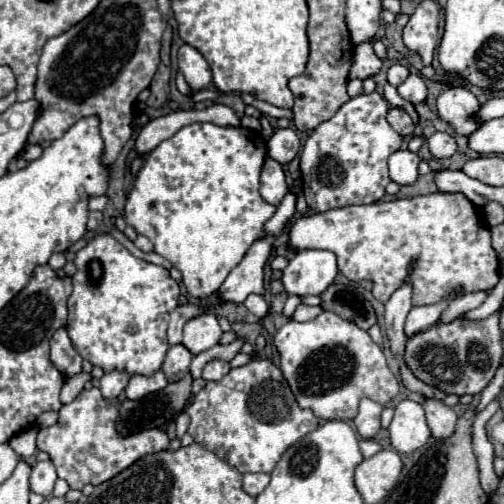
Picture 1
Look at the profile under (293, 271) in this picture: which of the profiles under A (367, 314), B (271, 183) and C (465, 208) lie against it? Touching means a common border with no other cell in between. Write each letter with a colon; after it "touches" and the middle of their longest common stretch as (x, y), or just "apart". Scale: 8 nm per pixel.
A: touches (325, 288)
B: apart
C: touches (323, 249)

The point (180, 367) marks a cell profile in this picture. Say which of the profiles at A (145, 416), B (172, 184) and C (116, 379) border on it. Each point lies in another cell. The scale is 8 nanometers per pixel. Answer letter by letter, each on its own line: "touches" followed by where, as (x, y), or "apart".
A: touches (180, 379)
B: apart
C: apart

